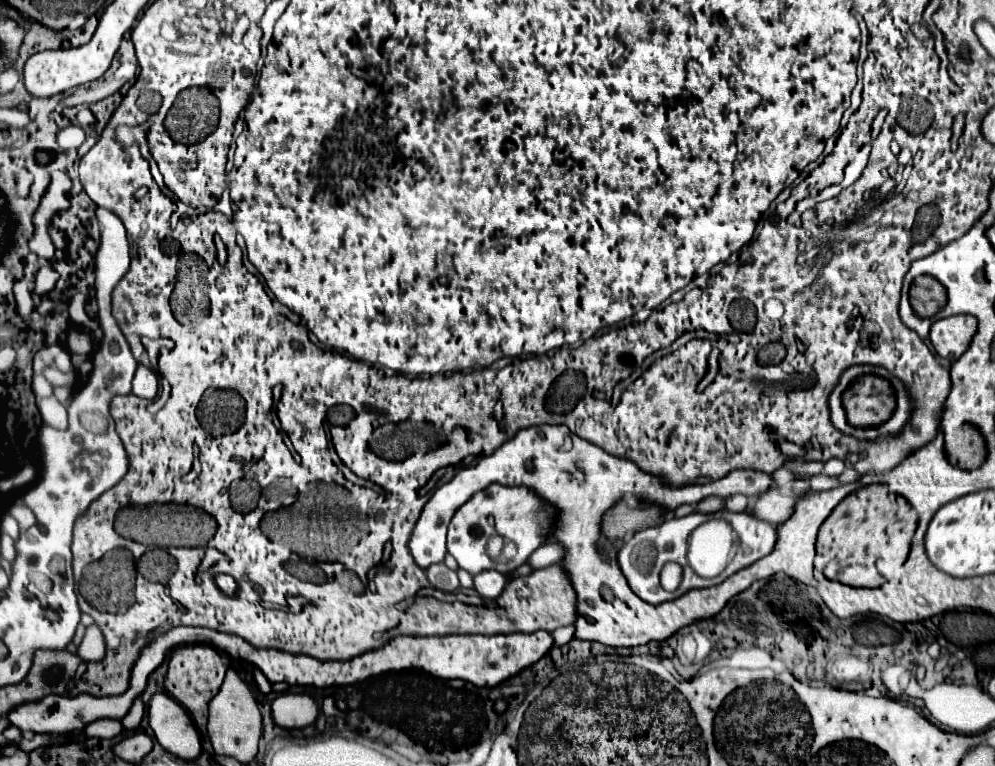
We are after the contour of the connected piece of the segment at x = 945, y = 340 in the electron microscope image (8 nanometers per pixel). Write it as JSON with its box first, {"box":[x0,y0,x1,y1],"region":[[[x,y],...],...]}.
{"box":[930,314,978,360],"region":[[[958,314],[936,320],[930,328],[930,340],[936,354],[944,360],[958,360],[978,330],[978,320],[970,314]]]}

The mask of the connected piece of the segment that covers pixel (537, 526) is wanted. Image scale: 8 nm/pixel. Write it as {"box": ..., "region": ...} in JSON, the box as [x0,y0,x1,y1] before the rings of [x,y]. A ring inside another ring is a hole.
{"box":[448,484,554,576],"region":[[[490,484],[488,488],[476,492],[468,502],[464,502],[456,514],[452,516],[450,528],[448,528],[448,552],[456,558],[458,566],[470,572],[472,576],[484,570],[498,570],[502,574],[514,572],[518,566],[522,566],[528,556],[546,544],[546,534],[552,524],[554,510],[544,504],[532,490],[528,488],[508,488],[502,484]],[[494,532],[506,540],[512,540],[516,544],[516,556],[510,562],[494,562],[488,552],[486,544],[494,536]]]}

